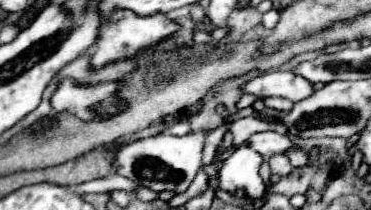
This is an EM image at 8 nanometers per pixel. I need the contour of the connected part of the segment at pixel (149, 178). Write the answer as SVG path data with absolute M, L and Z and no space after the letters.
M208 130L190 132L186 136L172 136L168 132L160 132L150 138L134 140L134 142L116 142L112 146L102 146L114 152L114 168L116 174L130 178L138 186L146 186L154 192L184 192L192 178L196 176L198 168L202 166L202 148L206 142Z

